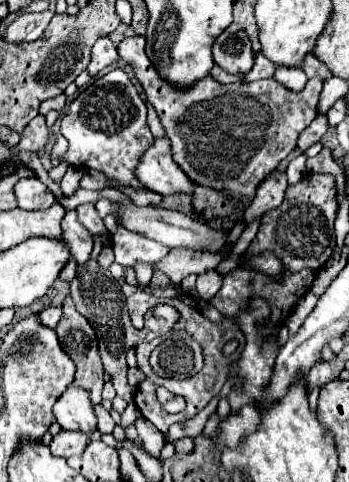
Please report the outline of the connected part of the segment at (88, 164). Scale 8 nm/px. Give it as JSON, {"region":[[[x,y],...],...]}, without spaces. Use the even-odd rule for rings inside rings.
{"region":[[[116,68],[98,78],[82,90],[70,106],[72,114],[66,114],[60,122],[60,134],[68,140],[68,150],[62,160],[70,166],[104,172],[124,186],[140,188],[136,176],[132,176],[132,168],[136,168],[136,156],[152,144],[154,136],[146,124],[146,104],[126,72]]]}

